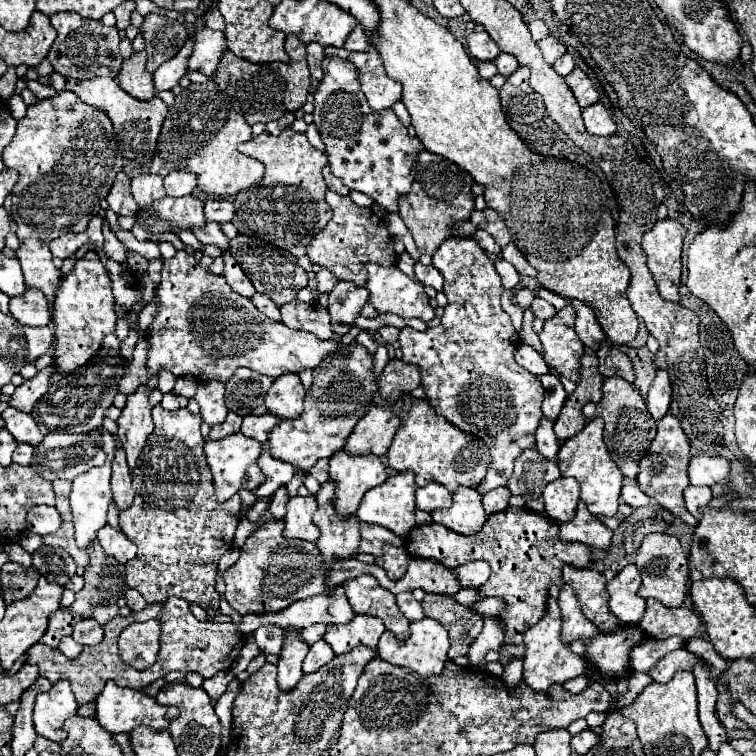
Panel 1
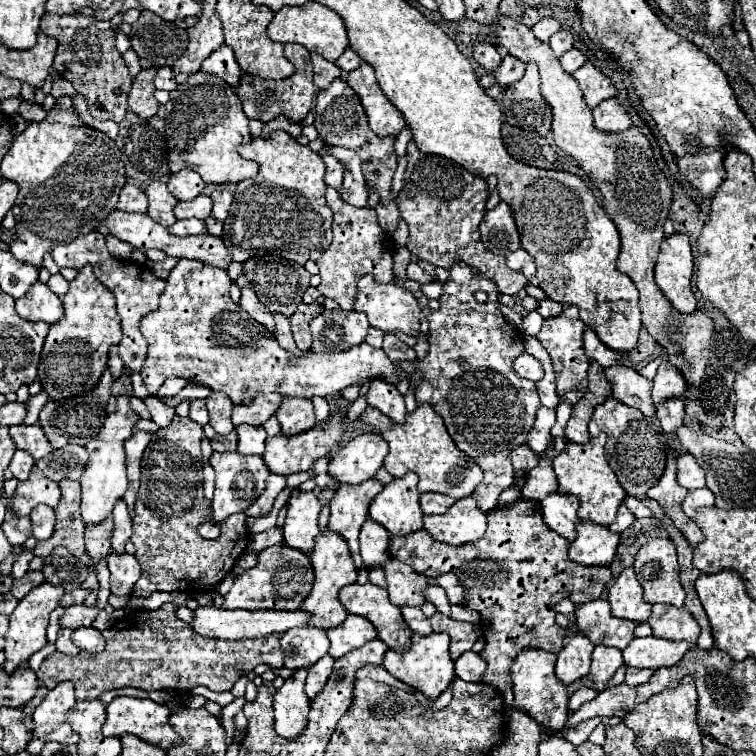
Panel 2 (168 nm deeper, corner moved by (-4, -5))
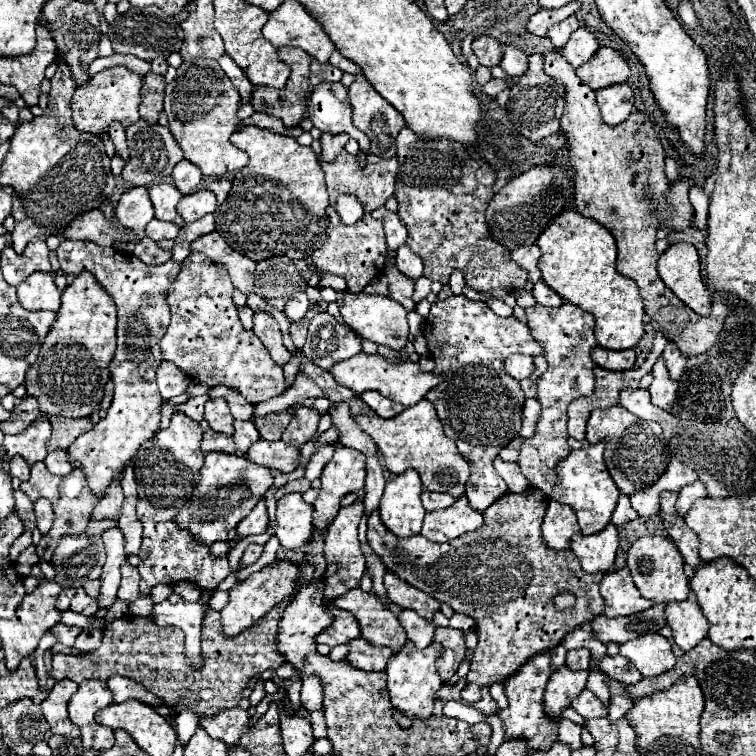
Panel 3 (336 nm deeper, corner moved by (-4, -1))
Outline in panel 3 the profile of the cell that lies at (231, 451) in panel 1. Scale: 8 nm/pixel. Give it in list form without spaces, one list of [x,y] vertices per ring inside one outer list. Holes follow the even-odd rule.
[[[208,452],[200,474],[202,478],[200,478],[198,490],[192,494],[192,498],[184,506],[184,512],[176,516],[176,522],[182,528],[188,528],[192,534],[196,534],[196,540],[206,540],[208,544],[226,540],[228,532],[234,530],[244,516],[248,516],[248,512],[272,486],[270,468],[254,464],[246,456],[238,456],[238,454]]]

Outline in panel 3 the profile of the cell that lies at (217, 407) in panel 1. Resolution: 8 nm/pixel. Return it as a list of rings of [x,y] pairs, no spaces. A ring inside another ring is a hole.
[[[214,398],[214,400],[208,400],[206,402],[206,412],[204,412],[204,418],[208,420],[210,428],[216,430],[216,432],[222,432],[222,434],[232,434],[234,428],[232,428],[232,414],[230,414],[230,408],[226,404],[224,398]]]

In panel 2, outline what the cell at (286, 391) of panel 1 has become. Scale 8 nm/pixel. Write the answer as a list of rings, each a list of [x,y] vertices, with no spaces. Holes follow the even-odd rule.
[[[286,396],[282,400],[282,406],[276,412],[276,418],[280,420],[280,426],[282,426],[282,434],[284,436],[302,434],[302,432],[306,432],[308,428],[312,428],[316,424],[314,406],[306,398]]]

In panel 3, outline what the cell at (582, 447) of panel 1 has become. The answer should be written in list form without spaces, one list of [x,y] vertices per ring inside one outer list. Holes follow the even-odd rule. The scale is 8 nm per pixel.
[[[604,442],[598,444],[586,444],[580,450],[572,450],[564,460],[560,460],[556,472],[558,472],[558,482],[550,498],[570,504],[578,516],[580,532],[584,536],[590,536],[594,532],[600,532],[604,526],[610,524],[610,516],[614,512],[614,506],[618,502],[620,490],[616,488],[612,476],[606,470],[604,464]]]

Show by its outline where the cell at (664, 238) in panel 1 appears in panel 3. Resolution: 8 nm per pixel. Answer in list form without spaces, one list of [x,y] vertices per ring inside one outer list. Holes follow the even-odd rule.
[[[688,242],[672,244],[658,258],[658,274],[662,282],[696,314],[710,314],[710,292],[700,274],[698,252]]]

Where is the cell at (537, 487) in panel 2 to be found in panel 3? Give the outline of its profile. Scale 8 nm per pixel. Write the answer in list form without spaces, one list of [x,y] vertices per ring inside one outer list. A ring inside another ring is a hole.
[[[564,302],[558,308],[544,308],[536,304],[532,308],[526,308],[526,316],[532,336],[544,348],[548,370],[538,382],[538,400],[542,404],[542,414],[536,426],[536,436],[524,440],[518,464],[528,482],[550,496],[554,484],[558,482],[556,464],[570,452],[570,446],[566,442],[566,408],[574,398],[590,396],[594,390],[594,362],[590,358],[590,350],[598,342],[594,338],[594,316],[576,304]]]

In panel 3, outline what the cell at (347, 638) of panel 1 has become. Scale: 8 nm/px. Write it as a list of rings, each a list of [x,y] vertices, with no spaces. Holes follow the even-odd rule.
[[[332,604],[332,616],[336,616],[336,620],[332,622],[332,628],[324,630],[324,632],[318,636],[318,642],[328,644],[330,648],[334,648],[334,646],[346,644],[348,640],[360,638],[360,624],[358,624],[358,620],[352,616],[352,612],[342,612],[340,608],[336,608],[336,606]]]

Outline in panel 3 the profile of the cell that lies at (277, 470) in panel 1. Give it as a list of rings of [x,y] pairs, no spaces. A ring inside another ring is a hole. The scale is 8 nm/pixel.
[[[266,498],[258,500],[258,504],[252,508],[252,512],[240,520],[240,524],[236,526],[236,532],[246,538],[250,534],[260,534],[264,532],[268,526],[268,506],[266,506]]]

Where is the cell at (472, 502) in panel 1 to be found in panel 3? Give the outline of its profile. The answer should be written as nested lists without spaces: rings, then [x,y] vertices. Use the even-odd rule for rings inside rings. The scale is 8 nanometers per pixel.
[[[460,496],[450,508],[426,512],[422,534],[432,542],[450,542],[466,532],[484,526],[482,512],[474,510],[466,496]]]

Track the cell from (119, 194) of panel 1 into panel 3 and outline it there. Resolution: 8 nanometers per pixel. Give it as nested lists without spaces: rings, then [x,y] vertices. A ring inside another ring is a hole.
[[[134,186],[126,190],[116,206],[116,216],[128,228],[144,234],[146,224],[154,218],[154,208],[148,198],[148,190],[144,186]]]

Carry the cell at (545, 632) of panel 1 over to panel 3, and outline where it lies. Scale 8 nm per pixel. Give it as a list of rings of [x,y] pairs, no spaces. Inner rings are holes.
[[[540,652],[532,656],[532,660],[528,660],[526,664],[522,664],[504,682],[504,692],[510,700],[508,708],[500,710],[500,718],[504,720],[504,728],[506,728],[506,738],[524,736],[528,740],[528,748],[532,750],[546,750],[558,738],[560,720],[552,720],[552,716],[548,716],[544,710],[544,688],[546,688],[548,676],[550,676],[550,652]]]

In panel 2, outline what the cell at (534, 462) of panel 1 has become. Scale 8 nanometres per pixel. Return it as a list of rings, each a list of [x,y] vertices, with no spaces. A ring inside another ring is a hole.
[[[526,444],[518,446],[516,450],[512,450],[510,460],[512,460],[514,470],[522,470],[522,472],[528,472],[538,464],[538,456]]]

